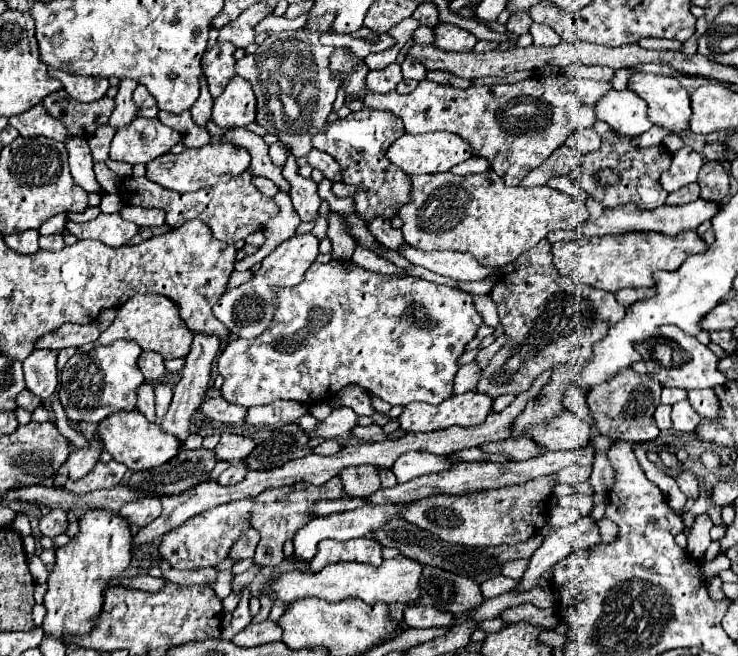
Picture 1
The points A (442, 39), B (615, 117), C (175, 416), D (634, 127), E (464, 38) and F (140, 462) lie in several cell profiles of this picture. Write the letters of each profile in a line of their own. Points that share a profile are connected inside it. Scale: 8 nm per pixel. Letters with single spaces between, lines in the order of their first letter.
A E
B D
C
F

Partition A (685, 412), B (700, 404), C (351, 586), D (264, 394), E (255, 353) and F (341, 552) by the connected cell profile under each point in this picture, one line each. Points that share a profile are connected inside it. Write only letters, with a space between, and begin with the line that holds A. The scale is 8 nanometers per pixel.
A
B
C
D E
F

